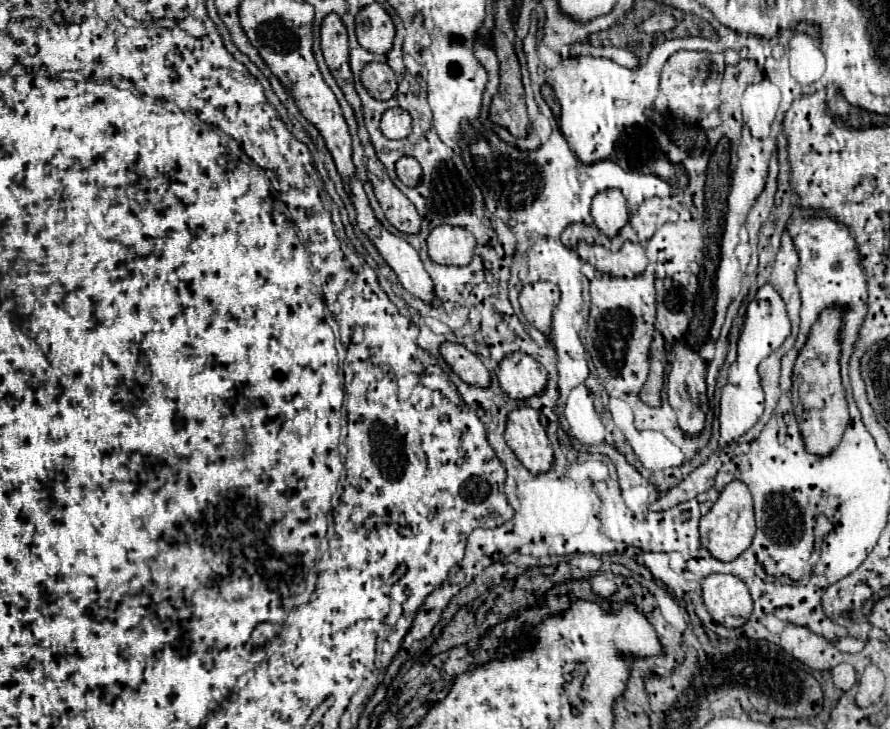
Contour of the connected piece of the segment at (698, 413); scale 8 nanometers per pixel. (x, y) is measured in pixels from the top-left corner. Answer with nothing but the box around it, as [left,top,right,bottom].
[668,341,708,437]

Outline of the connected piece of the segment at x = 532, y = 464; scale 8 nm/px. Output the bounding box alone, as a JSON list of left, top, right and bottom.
[504,405,552,475]

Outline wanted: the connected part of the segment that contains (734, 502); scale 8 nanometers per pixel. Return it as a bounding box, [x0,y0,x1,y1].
[700,481,756,561]

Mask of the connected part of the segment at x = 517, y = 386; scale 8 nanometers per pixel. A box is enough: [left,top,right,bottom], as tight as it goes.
[496,353,546,399]

